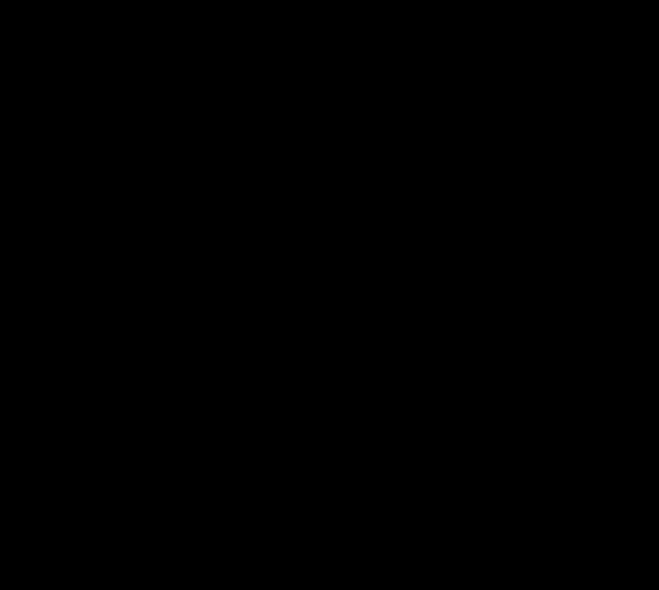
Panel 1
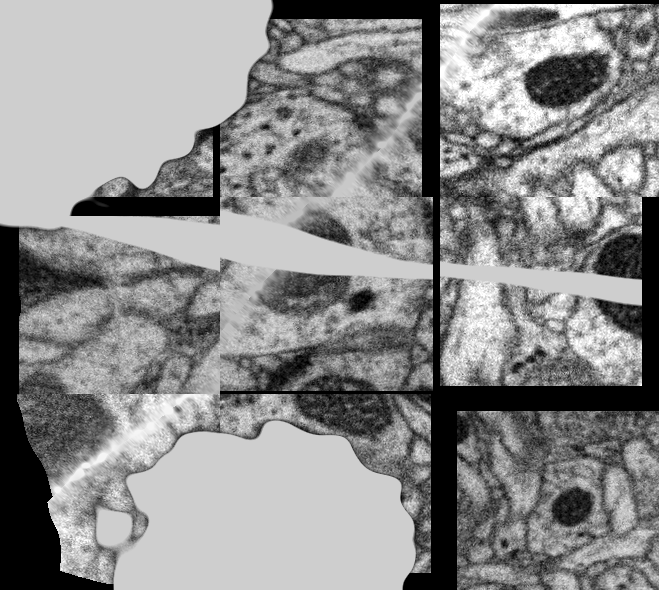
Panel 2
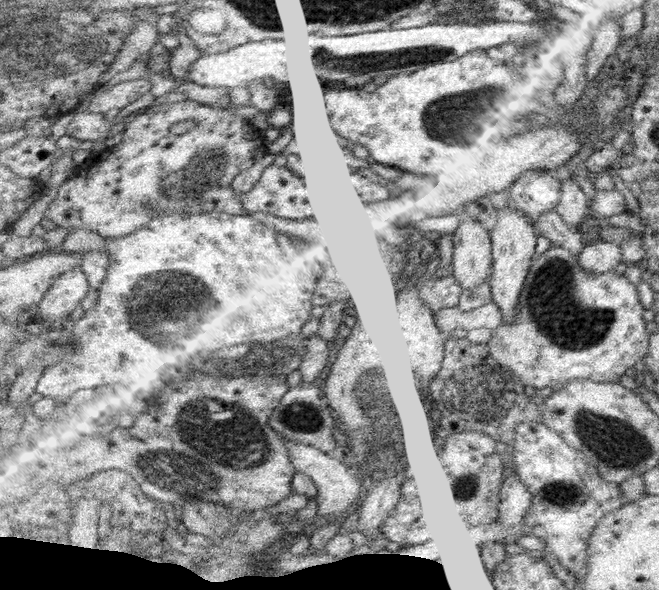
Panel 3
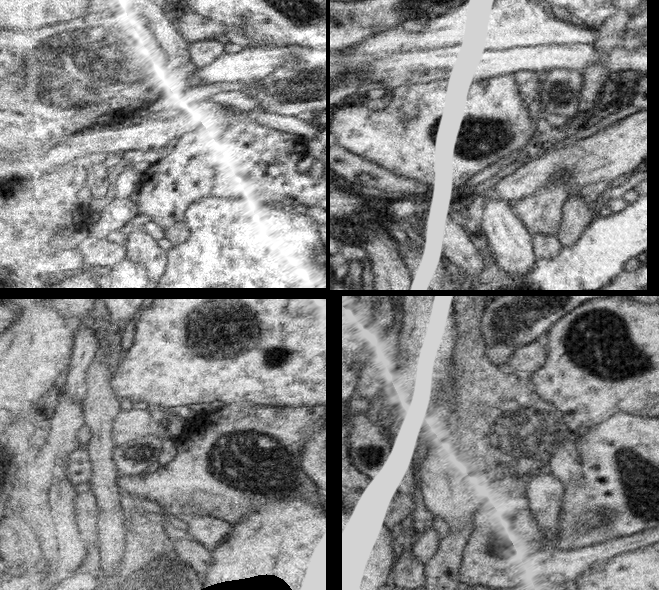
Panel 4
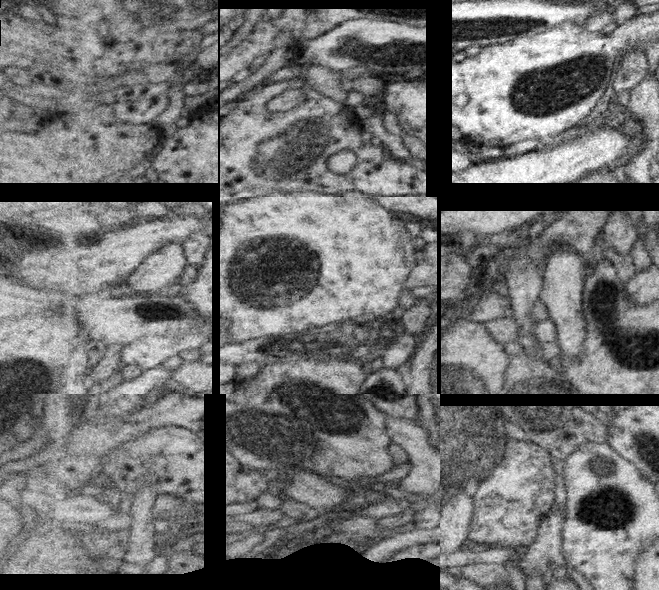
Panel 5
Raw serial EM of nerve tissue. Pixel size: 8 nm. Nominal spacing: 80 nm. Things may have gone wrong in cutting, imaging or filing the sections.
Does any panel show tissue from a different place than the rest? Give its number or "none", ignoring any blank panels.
none

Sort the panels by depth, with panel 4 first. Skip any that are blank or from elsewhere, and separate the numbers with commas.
4, 2, 3, 5

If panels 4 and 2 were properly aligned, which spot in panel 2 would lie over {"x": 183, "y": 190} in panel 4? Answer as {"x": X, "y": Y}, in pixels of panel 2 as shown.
{"x": 241, "y": 157}

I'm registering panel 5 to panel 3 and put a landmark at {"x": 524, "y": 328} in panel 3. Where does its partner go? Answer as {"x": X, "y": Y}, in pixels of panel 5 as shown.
{"x": 583, "y": 344}

